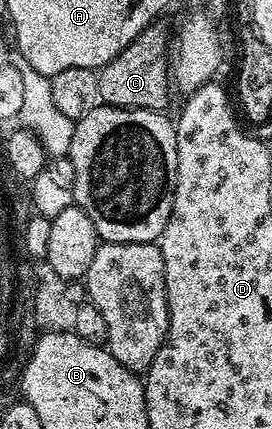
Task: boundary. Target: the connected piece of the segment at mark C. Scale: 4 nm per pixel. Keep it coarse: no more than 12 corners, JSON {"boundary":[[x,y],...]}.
{"boundary":[[143,29],[97,72],[101,104],[165,112],[171,32]]}

